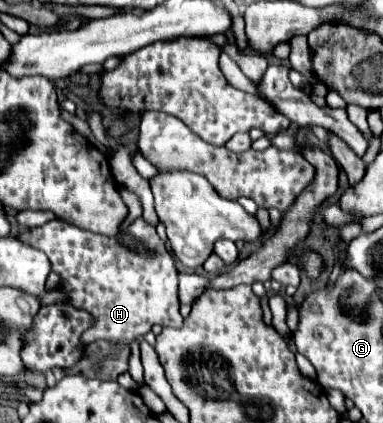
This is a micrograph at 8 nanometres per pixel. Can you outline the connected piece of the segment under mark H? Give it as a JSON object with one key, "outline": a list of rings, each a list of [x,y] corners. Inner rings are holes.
{"outline":[[[143,217],[121,229],[121,235],[141,243],[145,253],[121,245],[117,237],[83,231],[59,219],[33,227],[17,237],[21,243],[47,253],[51,269],[61,277],[61,291],[67,293],[65,303],[95,317],[95,325],[83,333],[85,343],[97,339],[131,343],[151,331],[153,323],[165,323],[165,327],[183,325],[177,299],[175,257],[165,247],[165,241],[161,241],[155,227],[143,221]]]}

